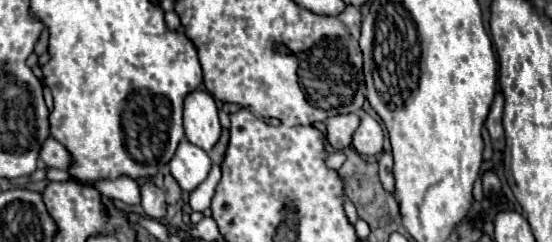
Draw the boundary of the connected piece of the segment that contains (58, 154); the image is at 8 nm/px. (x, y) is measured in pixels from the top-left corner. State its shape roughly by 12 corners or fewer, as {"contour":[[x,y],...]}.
{"contour":[[54,137],[44,141],[40,159],[44,165],[66,169],[68,151]]}

